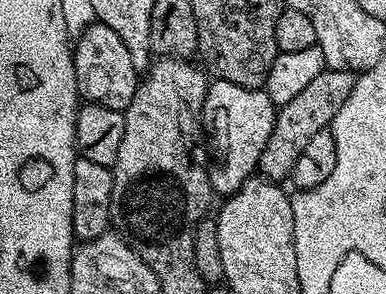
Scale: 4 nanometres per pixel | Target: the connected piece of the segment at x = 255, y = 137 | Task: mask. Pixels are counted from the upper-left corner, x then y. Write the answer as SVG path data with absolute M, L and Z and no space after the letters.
M224 80L208 83L201 120L205 125L206 139L207 136L211 139L209 175L212 193L219 195L220 192L223 198L232 196L244 182L256 175L261 150L265 150L269 134L273 134L276 111L277 105L266 90L237 86Z

